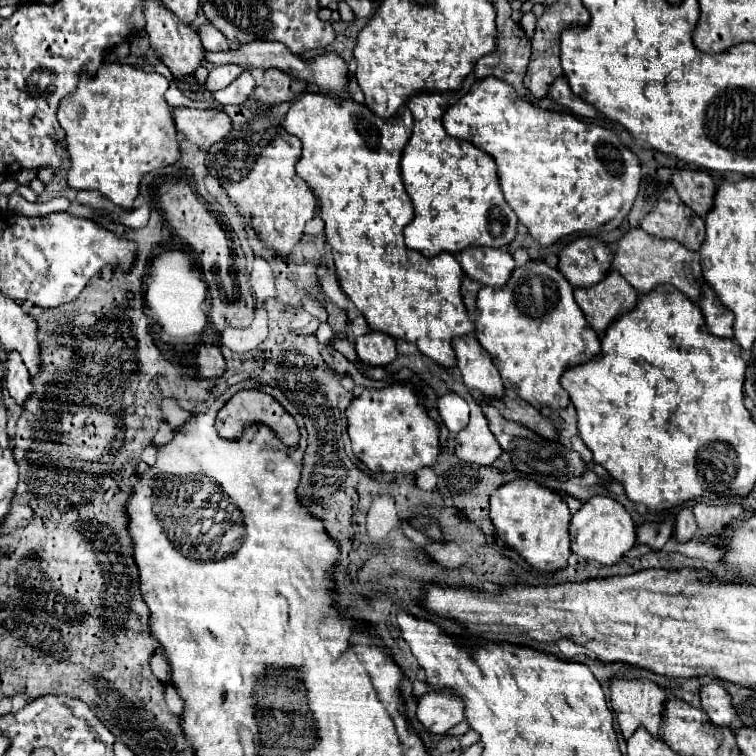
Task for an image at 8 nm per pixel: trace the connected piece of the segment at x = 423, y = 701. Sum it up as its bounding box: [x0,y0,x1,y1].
[417,693,465,735]

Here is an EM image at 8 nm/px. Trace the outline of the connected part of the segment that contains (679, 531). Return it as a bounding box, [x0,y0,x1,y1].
[673,507,697,543]

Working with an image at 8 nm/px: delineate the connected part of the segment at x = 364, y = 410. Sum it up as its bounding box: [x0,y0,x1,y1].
[347,385,441,475]

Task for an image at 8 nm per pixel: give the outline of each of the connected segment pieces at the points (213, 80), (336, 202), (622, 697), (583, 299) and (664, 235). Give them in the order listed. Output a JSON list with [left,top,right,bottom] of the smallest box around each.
[[205,65,243,91],[283,93,475,369],[611,677,667,741],[575,271,639,335],[641,187,705,251]]

